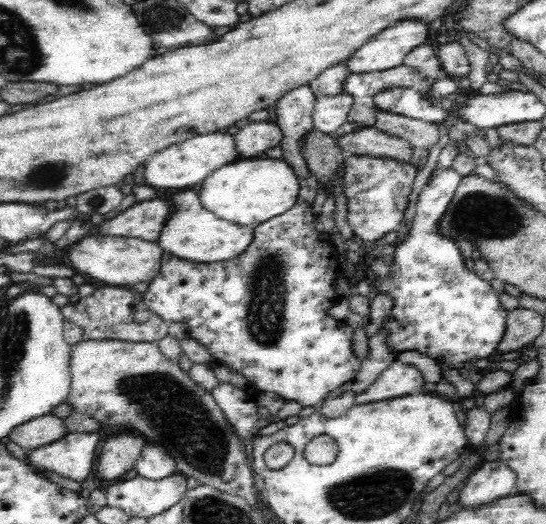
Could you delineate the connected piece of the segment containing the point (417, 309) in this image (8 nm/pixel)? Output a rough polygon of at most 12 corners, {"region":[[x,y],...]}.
{"region":[[462,177],[418,196],[380,328],[456,370],[496,355],[508,310],[439,224]]}

